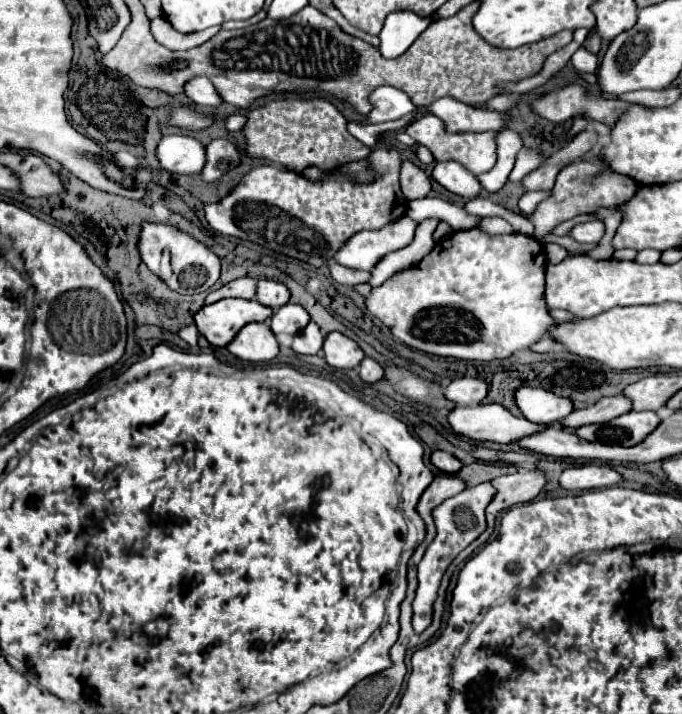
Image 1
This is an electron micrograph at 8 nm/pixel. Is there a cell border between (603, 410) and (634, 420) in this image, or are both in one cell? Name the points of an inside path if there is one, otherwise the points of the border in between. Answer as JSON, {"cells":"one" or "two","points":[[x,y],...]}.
{"cells":"two","points":[[572,429],[581,427],[581,424],[608,423],[608,421],[632,410]]}

